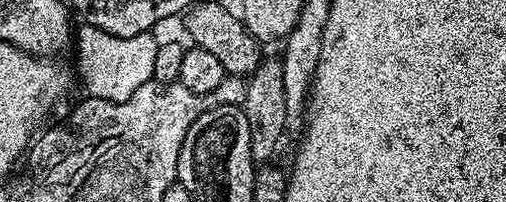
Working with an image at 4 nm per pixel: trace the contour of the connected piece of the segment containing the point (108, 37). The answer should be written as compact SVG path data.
M82 24L80 28L75 33L77 69L81 72L81 85L88 96L108 101L126 101L135 95L135 91L139 91L139 87L153 81L155 51L159 41L153 38L152 32L120 37L87 24Z

